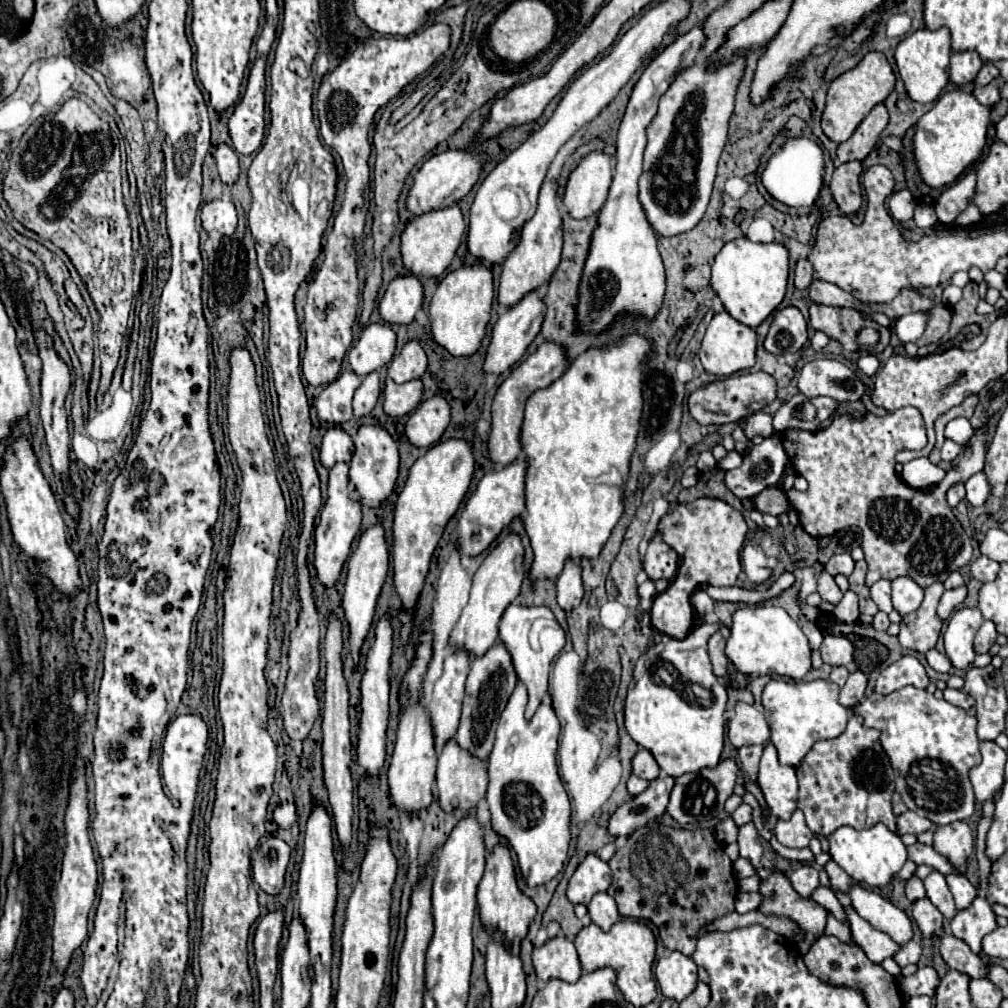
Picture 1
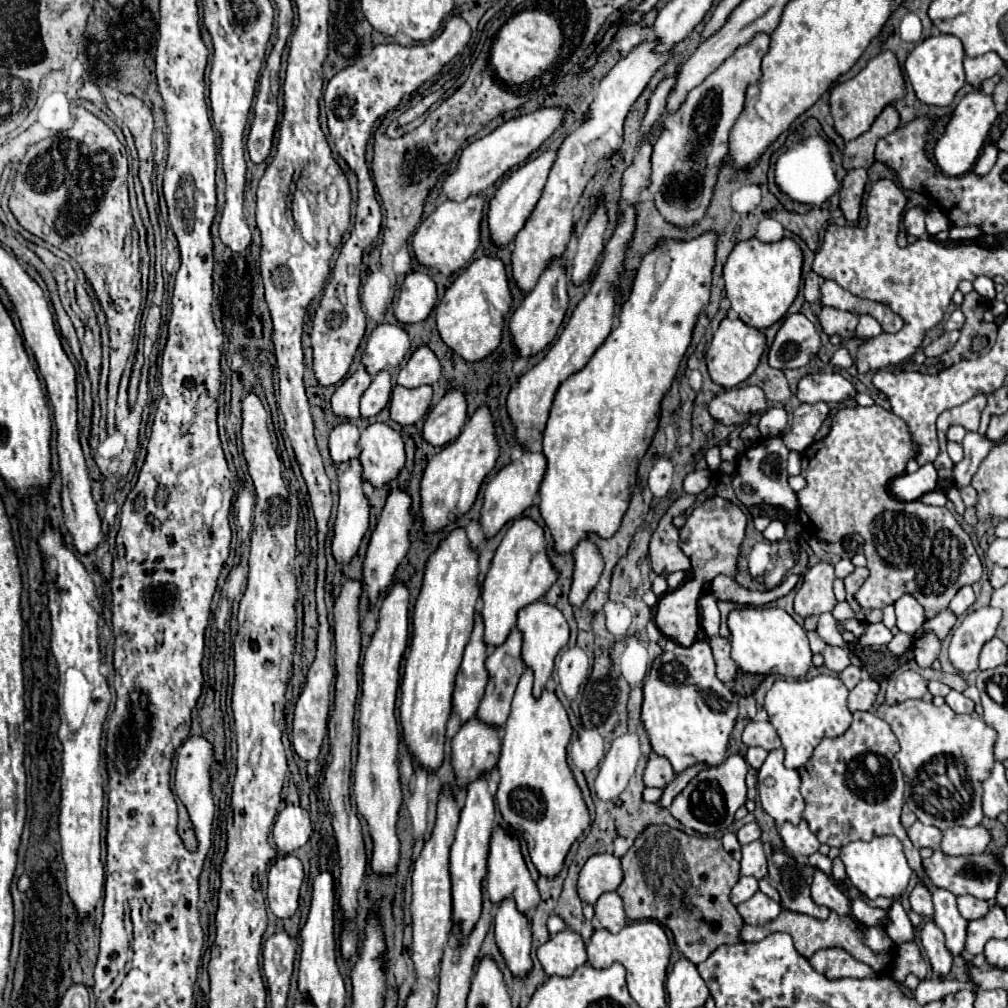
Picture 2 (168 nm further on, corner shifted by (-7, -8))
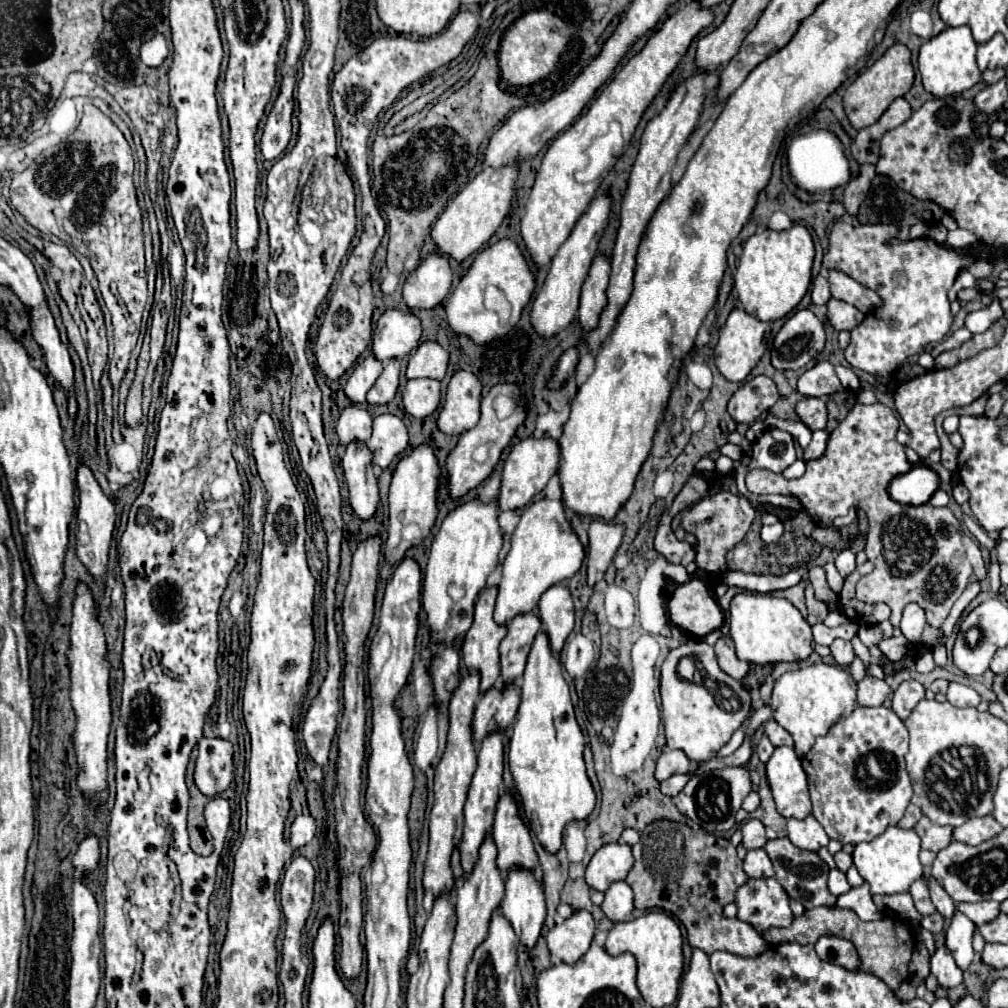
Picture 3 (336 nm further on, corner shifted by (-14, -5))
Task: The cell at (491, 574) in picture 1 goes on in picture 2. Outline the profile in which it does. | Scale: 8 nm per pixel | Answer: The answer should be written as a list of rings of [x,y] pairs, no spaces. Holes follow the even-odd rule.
[[[520,517],[512,521],[494,553],[490,571],[486,573],[486,579],[482,583],[482,619],[486,625],[484,641],[488,645],[502,645],[508,633],[516,627],[518,611],[524,605],[538,601],[556,581],[558,571],[548,559],[544,529],[532,517]]]

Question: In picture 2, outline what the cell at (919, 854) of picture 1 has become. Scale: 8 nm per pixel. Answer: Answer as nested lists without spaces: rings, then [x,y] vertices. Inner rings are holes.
[[[936,849],[932,857],[924,859],[924,867],[926,867],[926,873],[928,873],[930,881],[936,887],[948,889],[956,897],[960,897],[960,895],[972,895],[972,897],[984,899],[984,901],[990,901],[990,899],[996,897],[1000,879],[1004,875],[1004,867],[1000,865],[1000,859],[996,855],[992,855],[992,853],[952,857],[952,855],[946,855],[940,849]]]

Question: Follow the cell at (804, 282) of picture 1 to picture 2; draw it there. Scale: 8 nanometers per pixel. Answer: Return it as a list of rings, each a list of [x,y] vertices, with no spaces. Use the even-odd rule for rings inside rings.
[[[810,271],[804,281],[804,297],[808,303],[816,303],[820,299],[820,283],[822,283],[822,279]]]

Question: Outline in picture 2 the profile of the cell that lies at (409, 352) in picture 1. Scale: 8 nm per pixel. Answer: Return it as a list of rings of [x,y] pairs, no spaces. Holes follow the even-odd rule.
[[[418,347],[408,363],[398,373],[398,383],[402,387],[420,387],[420,385],[434,385],[440,379],[440,361],[436,359],[430,347]]]

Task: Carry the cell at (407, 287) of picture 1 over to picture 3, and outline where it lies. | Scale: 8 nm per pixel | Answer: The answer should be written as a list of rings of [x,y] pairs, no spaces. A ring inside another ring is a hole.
[[[431,254],[423,264],[419,264],[405,280],[403,286],[403,302],[407,308],[431,310],[451,290],[451,268],[447,258],[439,254]]]

